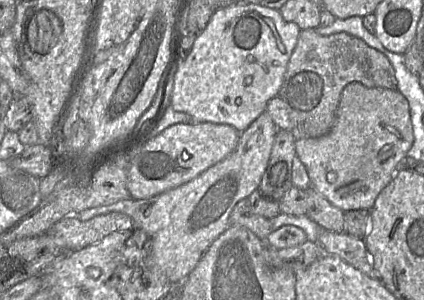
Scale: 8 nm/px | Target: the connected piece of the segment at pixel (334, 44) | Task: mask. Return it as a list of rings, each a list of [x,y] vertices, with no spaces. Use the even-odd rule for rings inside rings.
[[[316,29],[300,31],[278,96],[287,103],[295,140],[326,135],[333,126],[343,89],[352,82],[367,88],[396,89],[395,70],[388,58],[362,39],[345,32],[320,35]]]

